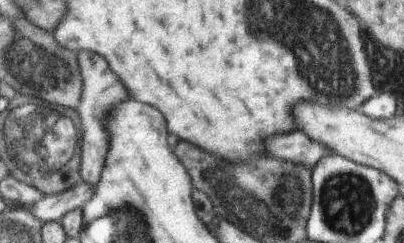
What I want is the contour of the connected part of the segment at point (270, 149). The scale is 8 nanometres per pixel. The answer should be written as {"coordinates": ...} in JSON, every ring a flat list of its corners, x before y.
{"coordinates":[[298,129,282,135,264,137,264,152,273,158,304,165,307,168,313,168,323,157,332,154,324,145,312,141,307,134]]}

